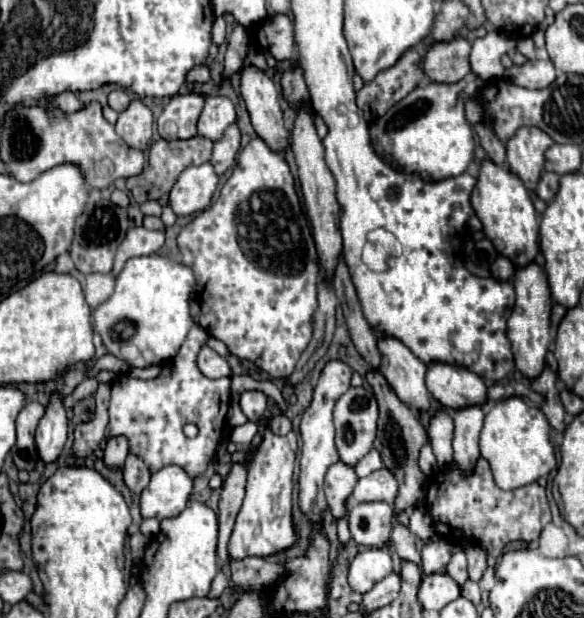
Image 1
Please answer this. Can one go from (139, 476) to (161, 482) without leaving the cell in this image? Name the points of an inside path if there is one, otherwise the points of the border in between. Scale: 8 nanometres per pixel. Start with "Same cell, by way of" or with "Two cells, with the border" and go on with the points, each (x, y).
Two cells, with the border (140, 495), (141, 492), (149, 485), (151, 474)

